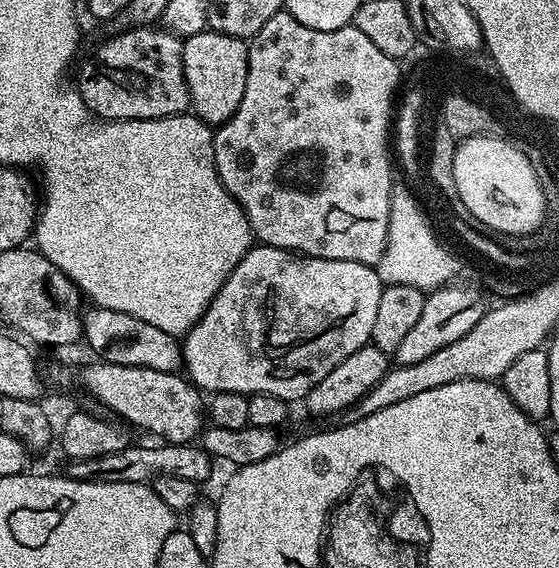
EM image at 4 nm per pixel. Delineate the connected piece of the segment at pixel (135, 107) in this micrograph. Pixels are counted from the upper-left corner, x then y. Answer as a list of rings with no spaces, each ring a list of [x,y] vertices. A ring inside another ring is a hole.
[[[162,28],[135,29],[124,31],[121,34],[115,34],[107,37],[105,40],[107,42],[98,50],[98,63],[94,66],[94,75],[91,78],[84,79],[82,90],[80,89],[82,102],[99,119],[113,120],[115,122],[143,122],[144,120],[152,120],[153,118],[173,118],[175,114],[184,114],[191,109],[190,89],[186,83],[184,68],[182,67],[182,42],[174,34]]]

